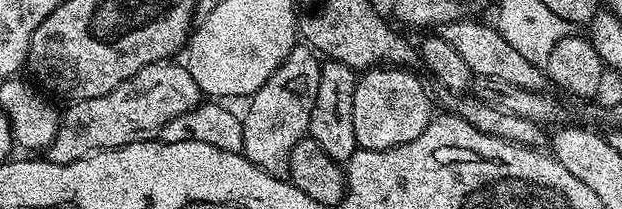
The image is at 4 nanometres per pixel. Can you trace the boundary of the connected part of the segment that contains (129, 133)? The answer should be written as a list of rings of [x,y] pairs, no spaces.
[[[154,63],[144,66],[134,77],[130,77],[115,91],[111,91],[107,95],[99,95],[95,99],[72,102],[66,108],[69,110],[64,110],[60,114],[57,134],[47,148],[48,160],[66,165],[67,163],[75,163],[94,153],[99,153],[102,149],[121,149],[123,146],[136,141],[156,138],[164,130],[165,125],[171,123],[171,119],[196,109],[203,101],[201,89],[184,64],[173,64],[177,63]]]

